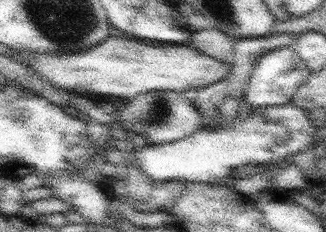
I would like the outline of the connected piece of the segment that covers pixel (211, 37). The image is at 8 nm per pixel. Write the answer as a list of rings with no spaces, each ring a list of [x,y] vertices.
[[[199,29],[194,30],[191,45],[198,51],[211,55],[219,61],[233,65],[235,57],[235,45],[229,35],[225,35],[219,29]]]

